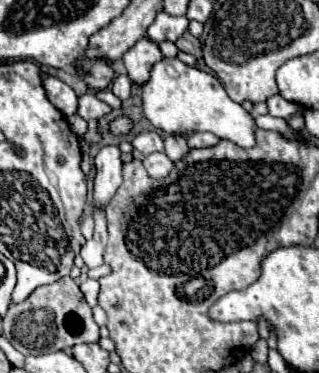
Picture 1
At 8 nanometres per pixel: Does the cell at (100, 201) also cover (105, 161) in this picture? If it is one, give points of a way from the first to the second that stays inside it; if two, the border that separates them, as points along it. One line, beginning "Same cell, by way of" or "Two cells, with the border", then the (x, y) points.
Same cell, by way of (103, 192)

